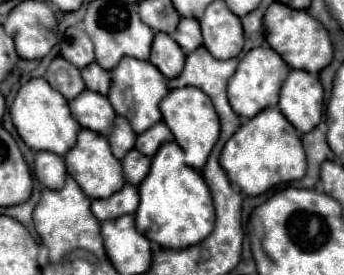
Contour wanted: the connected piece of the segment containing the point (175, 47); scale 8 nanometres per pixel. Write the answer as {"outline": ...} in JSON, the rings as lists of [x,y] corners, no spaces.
{"outline":[[[157,32],[153,40],[149,62],[157,66],[167,78],[175,78],[183,70],[185,52],[179,48],[179,44],[175,44],[175,40],[169,34]]]}

